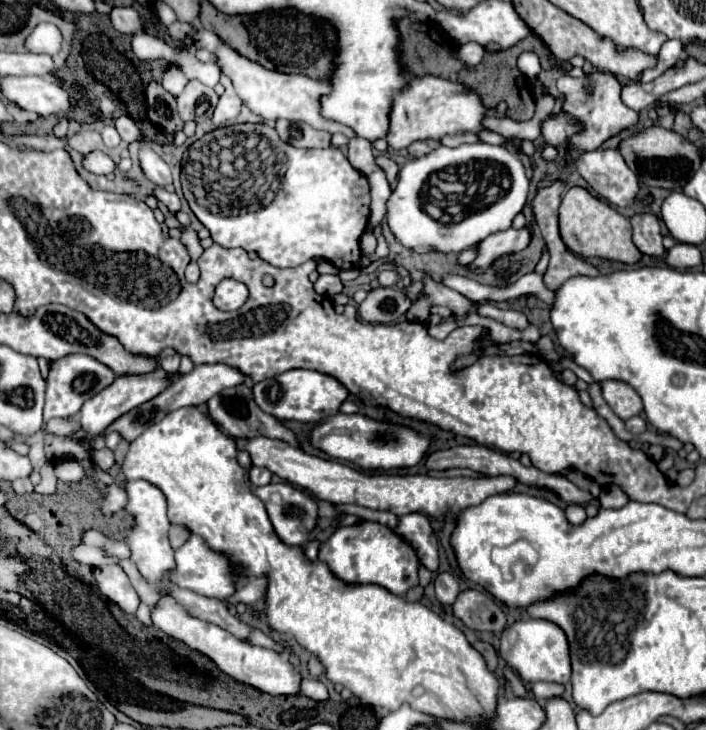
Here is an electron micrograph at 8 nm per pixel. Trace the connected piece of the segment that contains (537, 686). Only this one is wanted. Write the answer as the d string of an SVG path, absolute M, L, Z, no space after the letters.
M533 683L531 693L533 693L533 697L537 701L545 701L545 699L551 699L551 697L559 697L563 693L563 685L557 685L557 683Z

